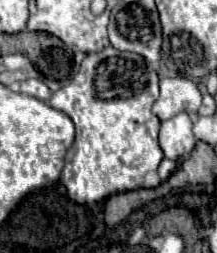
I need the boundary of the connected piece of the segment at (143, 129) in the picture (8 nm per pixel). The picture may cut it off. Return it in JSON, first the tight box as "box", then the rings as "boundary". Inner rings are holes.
{"box":[49,46,163,204],"boundary":[[[113,46],[89,54],[81,64],[79,74],[67,86],[53,92],[49,106],[65,112],[73,120],[77,130],[75,142],[65,156],[65,168],[61,172],[61,182],[67,188],[67,194],[73,202],[91,204],[111,194],[159,186],[161,180],[157,176],[157,166],[163,160],[163,152],[159,150],[157,142],[159,118],[155,118],[155,114],[151,112],[151,106],[157,100],[157,96],[159,96],[159,76],[145,62],[145,58],[137,54],[123,54]]]}

